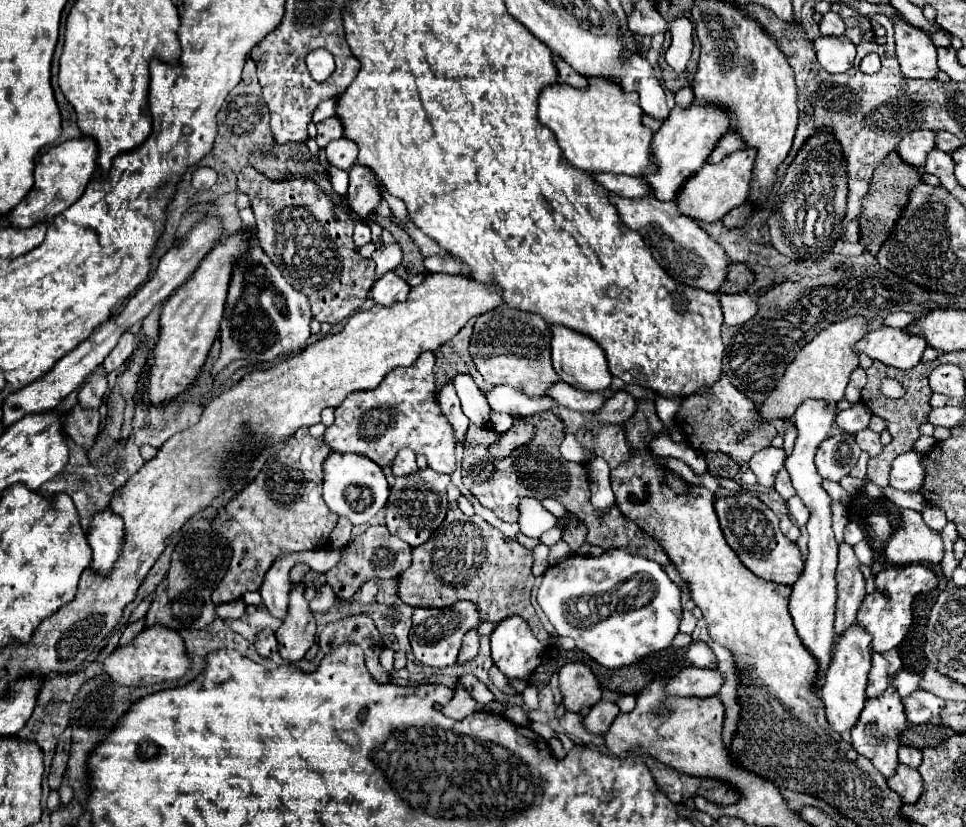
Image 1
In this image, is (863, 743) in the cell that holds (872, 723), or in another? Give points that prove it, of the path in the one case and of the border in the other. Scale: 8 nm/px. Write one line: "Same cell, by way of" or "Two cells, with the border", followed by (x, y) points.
Same cell, by way of (868, 732)

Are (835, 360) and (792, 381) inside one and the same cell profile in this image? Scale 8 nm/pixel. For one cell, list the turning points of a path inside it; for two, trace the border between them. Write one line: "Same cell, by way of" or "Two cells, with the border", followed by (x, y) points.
Same cell, by way of (816, 372)

